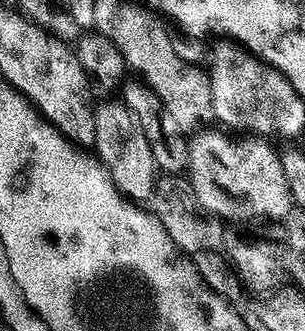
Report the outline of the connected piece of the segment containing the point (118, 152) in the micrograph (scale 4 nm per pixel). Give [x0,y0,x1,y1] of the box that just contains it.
[92,100,156,204]

